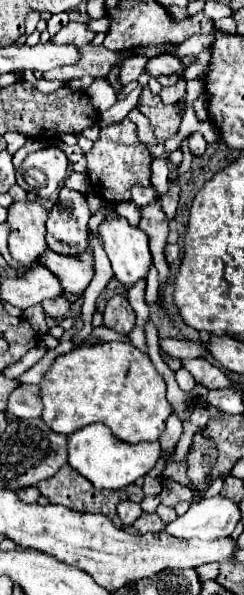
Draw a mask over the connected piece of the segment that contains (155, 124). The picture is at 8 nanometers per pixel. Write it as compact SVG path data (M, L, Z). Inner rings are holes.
M142 91L138 109L150 119L150 127L158 139L156 145L148 145L148 151L154 159L164 159L170 171L176 171L178 165L174 165L168 159L168 151L164 147L164 141L168 137L174 137L178 133L180 121L182 121L182 109L176 105L164 105L160 97L154 97L150 91Z

